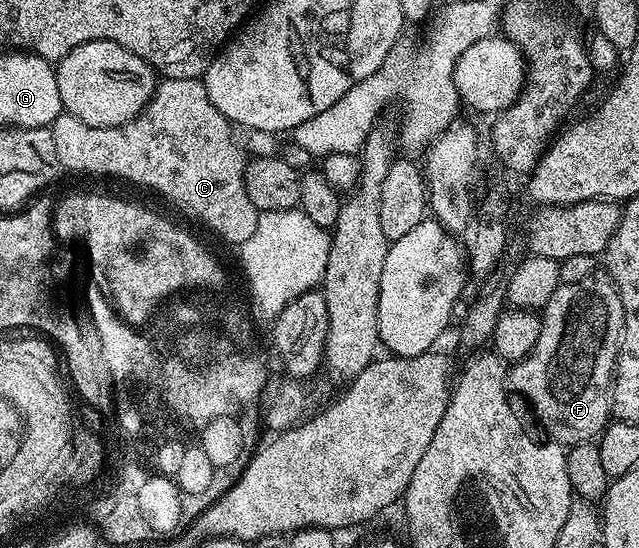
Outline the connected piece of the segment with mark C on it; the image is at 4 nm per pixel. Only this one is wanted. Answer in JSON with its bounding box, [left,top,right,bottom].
[49,79,259,246]

